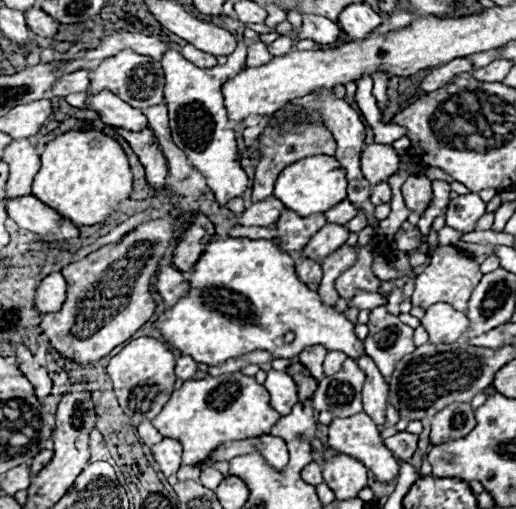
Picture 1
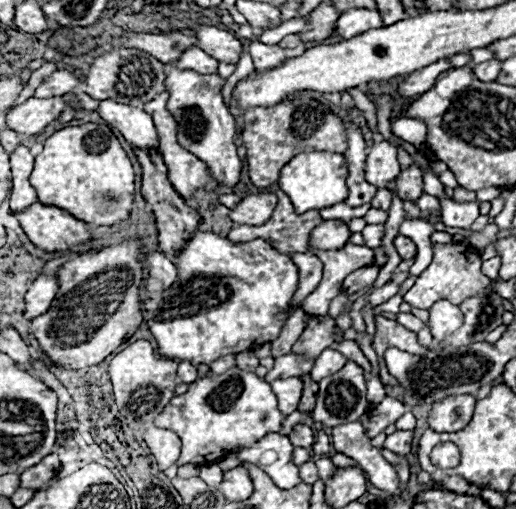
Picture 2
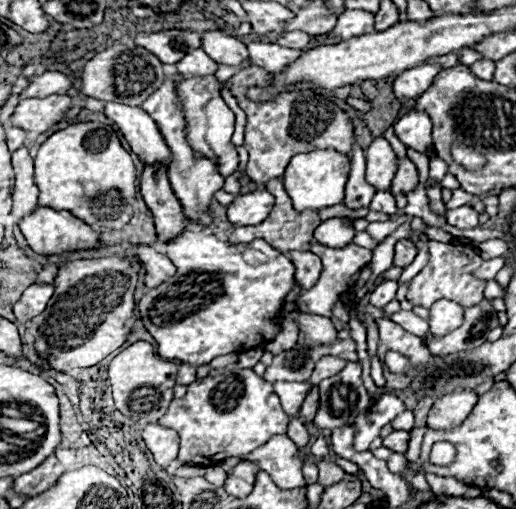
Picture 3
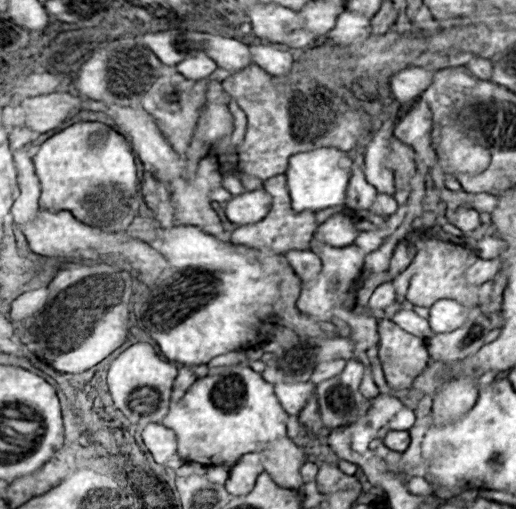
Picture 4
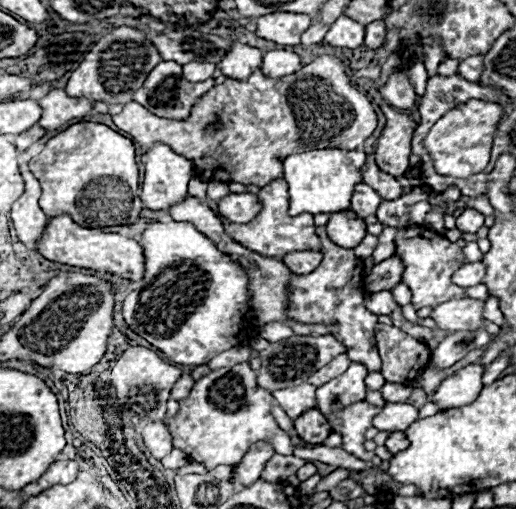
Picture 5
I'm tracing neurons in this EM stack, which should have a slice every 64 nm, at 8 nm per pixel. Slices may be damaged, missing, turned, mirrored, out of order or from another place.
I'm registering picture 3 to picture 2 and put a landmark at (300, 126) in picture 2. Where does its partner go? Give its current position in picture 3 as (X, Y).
(300, 126)

